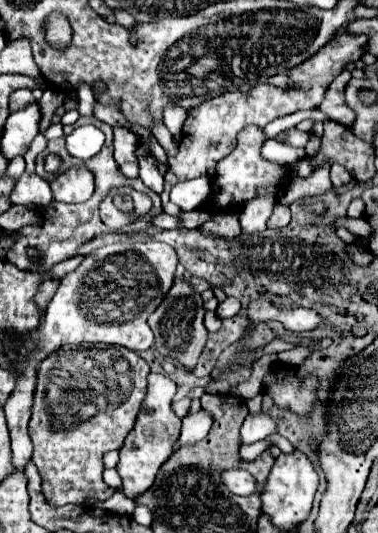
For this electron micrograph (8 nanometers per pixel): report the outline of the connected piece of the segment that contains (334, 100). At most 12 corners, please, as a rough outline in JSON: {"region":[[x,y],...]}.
{"region":[[349,71],[329,85],[319,109],[331,121],[349,125],[355,113],[343,101]]}

